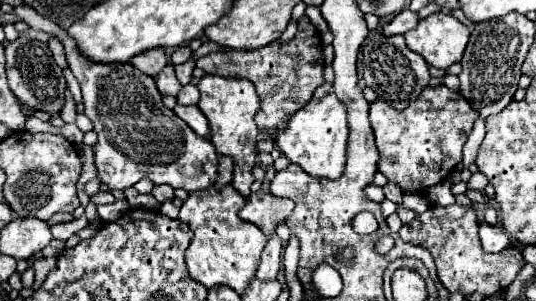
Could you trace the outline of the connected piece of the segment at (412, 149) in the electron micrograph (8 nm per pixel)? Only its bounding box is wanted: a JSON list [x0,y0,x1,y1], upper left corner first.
[370,86,478,194]

